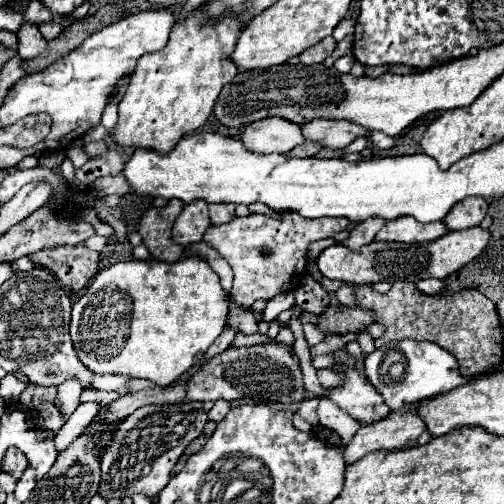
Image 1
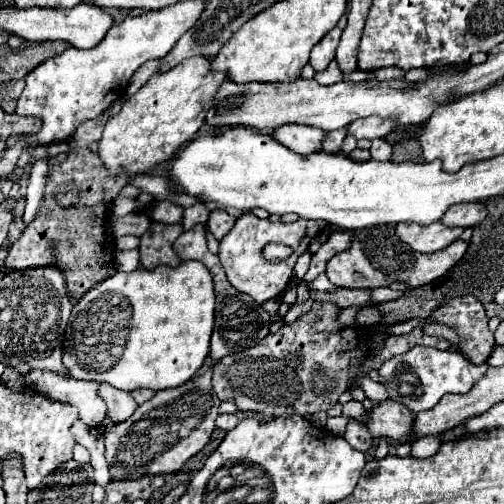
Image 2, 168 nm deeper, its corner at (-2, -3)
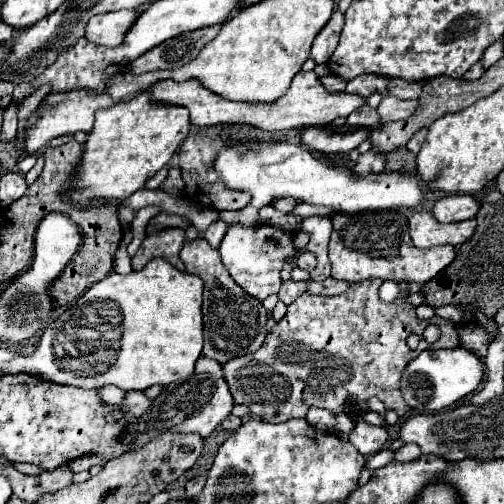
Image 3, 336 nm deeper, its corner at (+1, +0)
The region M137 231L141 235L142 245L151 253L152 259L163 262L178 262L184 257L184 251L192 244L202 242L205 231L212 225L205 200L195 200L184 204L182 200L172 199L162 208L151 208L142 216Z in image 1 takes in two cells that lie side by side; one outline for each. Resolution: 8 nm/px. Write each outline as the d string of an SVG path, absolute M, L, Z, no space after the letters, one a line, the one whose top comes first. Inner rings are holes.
M172 199L162 208L149 209L141 218L137 231L142 245L151 253L152 259L163 262L178 262L184 257L185 248L171 237L173 224L183 211L184 202Z
M203 199L195 200L184 204L183 211L173 224L171 237L186 249L192 244L202 242L205 231L211 225L208 203Z

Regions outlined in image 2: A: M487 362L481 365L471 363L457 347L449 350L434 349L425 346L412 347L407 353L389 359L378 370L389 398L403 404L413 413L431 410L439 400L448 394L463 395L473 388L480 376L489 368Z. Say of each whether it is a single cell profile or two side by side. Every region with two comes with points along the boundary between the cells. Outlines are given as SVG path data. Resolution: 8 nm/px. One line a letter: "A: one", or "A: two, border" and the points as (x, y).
A: one

